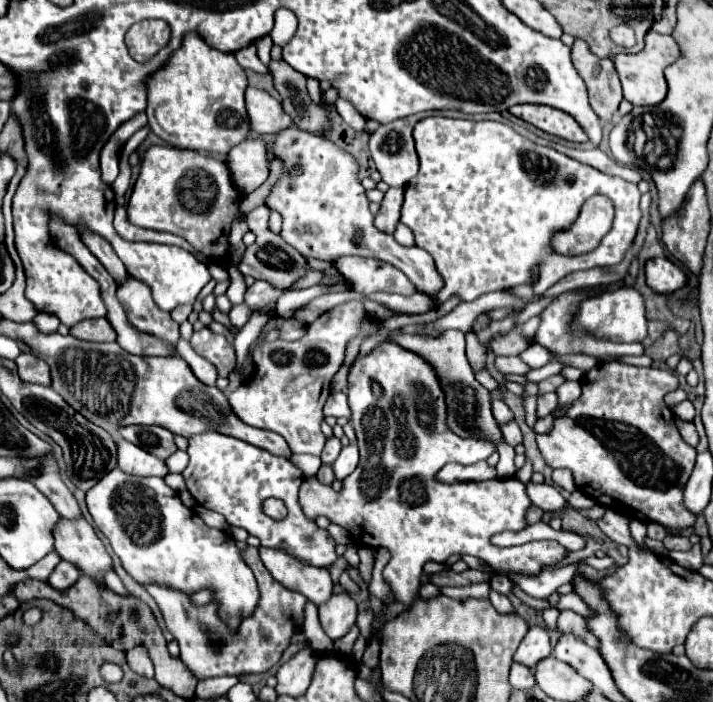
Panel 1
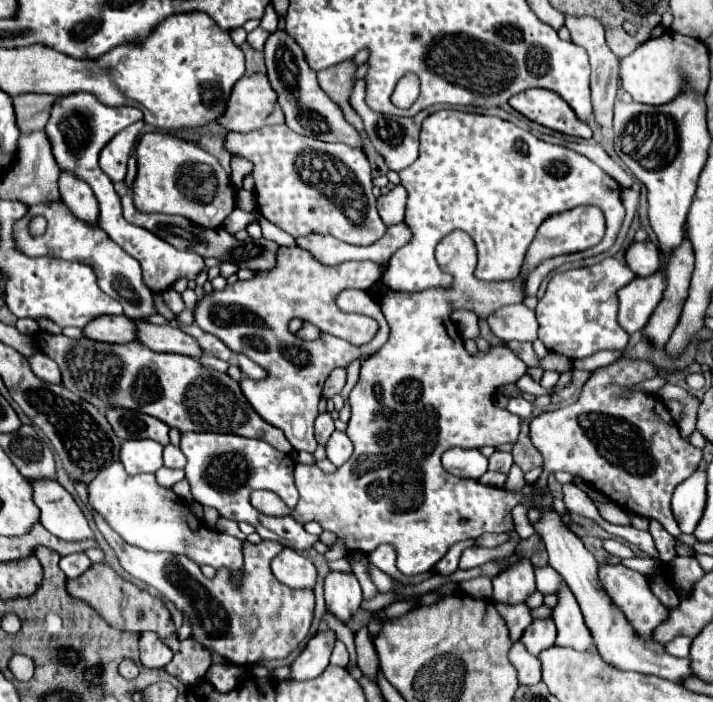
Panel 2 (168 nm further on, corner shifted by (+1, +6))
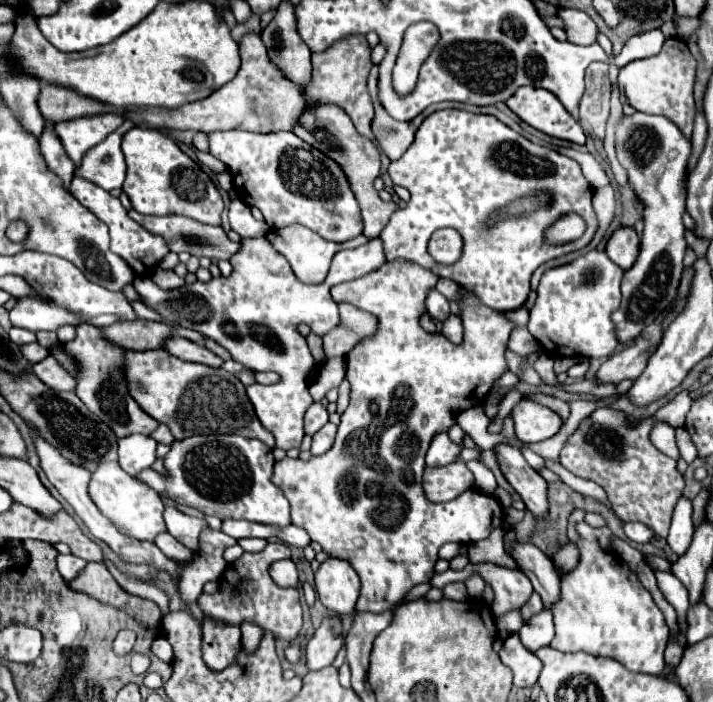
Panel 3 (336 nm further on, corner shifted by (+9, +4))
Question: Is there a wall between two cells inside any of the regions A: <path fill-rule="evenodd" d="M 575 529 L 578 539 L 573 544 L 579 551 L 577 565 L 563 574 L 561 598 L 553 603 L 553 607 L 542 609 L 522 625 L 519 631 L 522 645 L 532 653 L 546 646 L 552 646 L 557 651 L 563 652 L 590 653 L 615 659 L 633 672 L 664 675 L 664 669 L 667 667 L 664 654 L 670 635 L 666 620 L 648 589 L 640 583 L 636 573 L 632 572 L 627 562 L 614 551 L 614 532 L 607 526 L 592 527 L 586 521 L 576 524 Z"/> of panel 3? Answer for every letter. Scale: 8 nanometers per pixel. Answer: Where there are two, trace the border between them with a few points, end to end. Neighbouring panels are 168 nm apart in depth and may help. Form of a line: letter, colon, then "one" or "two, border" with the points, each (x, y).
A: two, border (551, 609), (554, 636), (549, 643), (550, 645)

